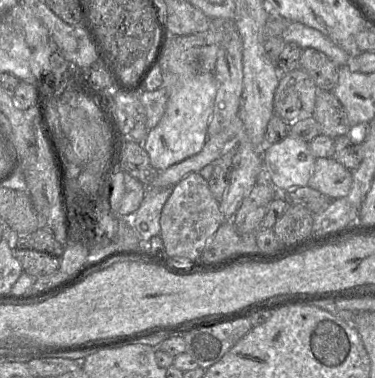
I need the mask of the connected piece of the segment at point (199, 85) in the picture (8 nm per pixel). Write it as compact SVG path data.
M214 72L198 75L163 74L163 86L168 92L165 113L156 127L148 130L143 148L149 155L151 165L158 171L199 153L207 139L207 129L217 96Z

